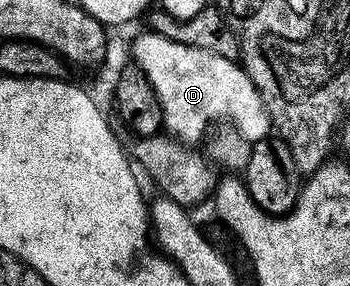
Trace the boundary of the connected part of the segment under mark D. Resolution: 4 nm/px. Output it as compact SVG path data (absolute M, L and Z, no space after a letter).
M144 30L144 35L135 39L131 47L131 55L134 66L143 72L143 76L149 81L153 93L157 93L157 101L161 105L163 114L163 127L168 136L174 137L180 144L194 145L203 134L208 134L207 126L218 119L224 119L224 124L230 125L242 133L251 144L259 139L268 138L272 134L273 124L271 114L267 112L263 104L261 93L253 85L247 72L234 59L226 59L205 49L197 49L189 45L181 45L177 41L169 41L169 37L161 37L156 31Z

